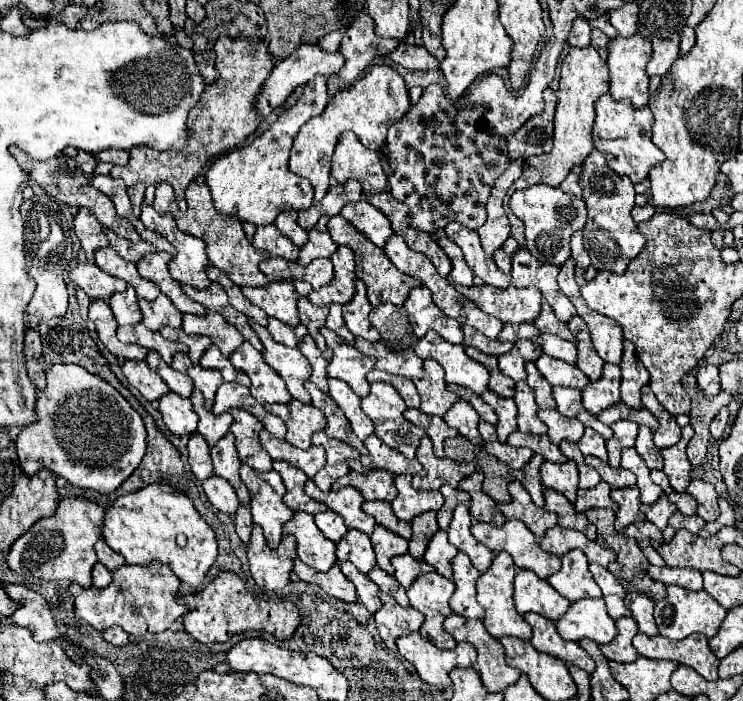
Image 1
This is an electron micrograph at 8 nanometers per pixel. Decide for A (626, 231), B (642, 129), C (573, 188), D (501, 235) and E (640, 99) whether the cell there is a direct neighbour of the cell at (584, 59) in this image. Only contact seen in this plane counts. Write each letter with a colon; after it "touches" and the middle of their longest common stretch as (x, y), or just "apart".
A: touches (585, 157)
B: touches (594, 118)
C: touches (566, 176)
D: touches (509, 224)
E: touches (607, 76)

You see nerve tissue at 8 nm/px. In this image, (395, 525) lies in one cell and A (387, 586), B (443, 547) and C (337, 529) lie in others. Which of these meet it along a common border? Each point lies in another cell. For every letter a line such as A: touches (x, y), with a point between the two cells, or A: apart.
A: apart
B: apart
C: apart

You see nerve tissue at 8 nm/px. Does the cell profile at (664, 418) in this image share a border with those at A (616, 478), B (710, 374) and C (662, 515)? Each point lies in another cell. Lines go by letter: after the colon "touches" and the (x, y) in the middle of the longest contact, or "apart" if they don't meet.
A: apart
B: apart
C: apart

